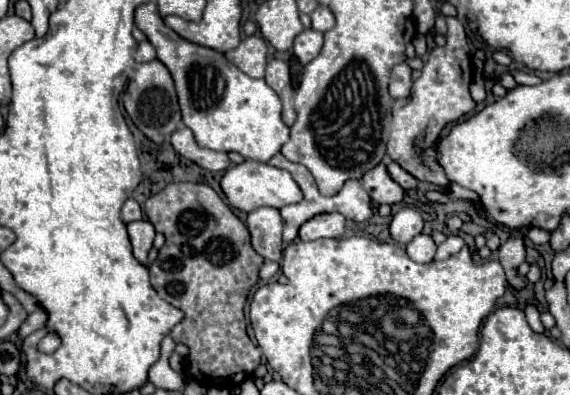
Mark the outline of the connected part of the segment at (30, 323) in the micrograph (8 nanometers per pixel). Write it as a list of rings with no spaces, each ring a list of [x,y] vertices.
[[[38,309],[38,311],[30,313],[30,315],[28,315],[28,319],[22,323],[22,327],[18,329],[18,337],[20,337],[20,339],[28,337],[30,333],[38,331],[40,327],[44,327],[44,325],[46,325],[46,321],[48,321],[48,313],[46,313],[46,309]]]

